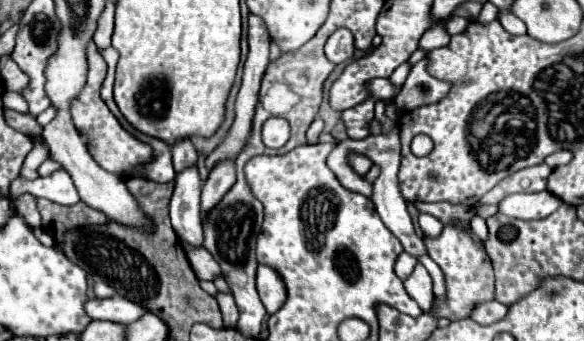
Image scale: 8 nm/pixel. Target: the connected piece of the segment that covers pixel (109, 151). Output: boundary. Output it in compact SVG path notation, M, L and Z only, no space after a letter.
M89 42L89 46L87 46L87 62L89 62L87 84L85 84L85 90L81 90L81 96L77 98L77 102L73 102L73 122L75 122L77 130L85 136L89 154L93 156L93 160L99 162L101 168L105 168L107 172L113 172L121 178L137 176L139 170L153 160L153 148L149 144L137 140L133 134L129 134L119 124L119 120L111 114L107 104L101 100L99 88L101 88L101 82L105 80L107 66L105 66L105 60L103 60L101 52L97 50L97 46L93 46L93 42Z

